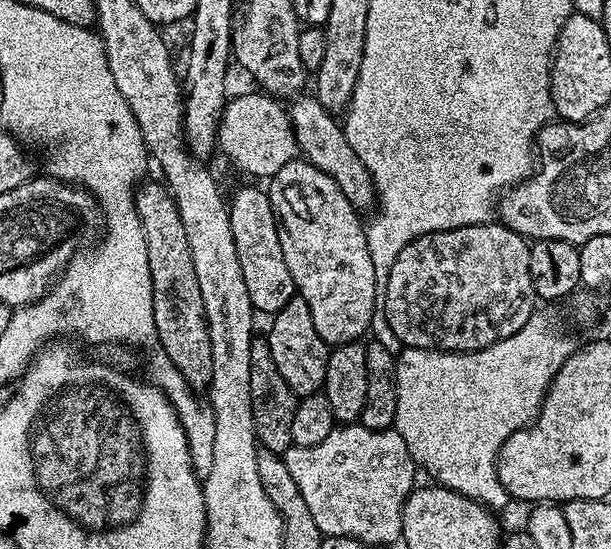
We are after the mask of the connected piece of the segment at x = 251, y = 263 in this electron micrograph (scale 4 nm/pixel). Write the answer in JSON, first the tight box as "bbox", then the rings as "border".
{"bbox":[228,186,297,317],"border":[[[263,186],[238,188],[236,196],[231,196],[228,212],[234,245],[238,249],[238,262],[242,265],[242,277],[250,292],[252,309],[265,317],[277,315],[286,309],[292,299],[297,298],[297,293],[294,277],[290,277],[290,268],[286,265],[286,257],[282,257],[276,214],[270,205],[267,190]]]}

